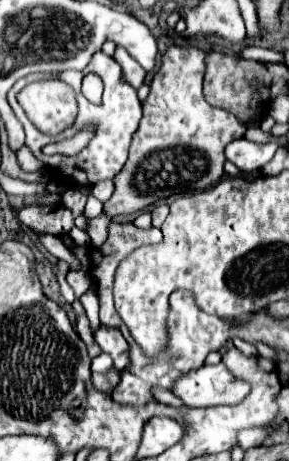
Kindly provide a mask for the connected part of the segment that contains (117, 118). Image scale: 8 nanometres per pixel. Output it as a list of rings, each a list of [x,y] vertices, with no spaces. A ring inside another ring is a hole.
[[[95,53],[91,63],[83,69],[83,71],[65,71],[61,73],[61,79],[65,83],[69,83],[75,93],[77,93],[77,101],[79,101],[79,117],[75,121],[73,127],[69,127],[67,131],[63,131],[59,137],[49,137],[49,135],[43,135],[35,129],[35,125],[29,121],[29,119],[23,119],[23,127],[25,127],[25,145],[31,149],[31,153],[45,163],[45,167],[49,171],[55,171],[55,179],[57,177],[57,171],[63,179],[71,179],[73,183],[77,185],[95,185],[97,181],[103,181],[103,179],[113,179],[125,165],[127,161],[127,151],[129,151],[129,143],[131,143],[131,135],[135,133],[137,125],[139,125],[139,119],[141,119],[141,101],[137,97],[137,89],[133,89],[125,79],[123,79],[123,73],[121,73],[121,67],[119,63],[113,59],[113,57],[107,57],[105,53]],[[87,73],[97,73],[105,85],[105,91],[103,91],[103,105],[97,107],[93,105],[91,101],[83,99],[81,95],[81,81]],[[85,123],[91,123],[93,125],[93,139],[89,141],[89,145],[85,149],[81,149],[77,155],[73,157],[67,157],[67,155],[43,155],[41,153],[41,147],[47,145],[47,143],[53,143],[53,141],[63,141],[63,139],[69,139],[73,137],[81,125]]]

